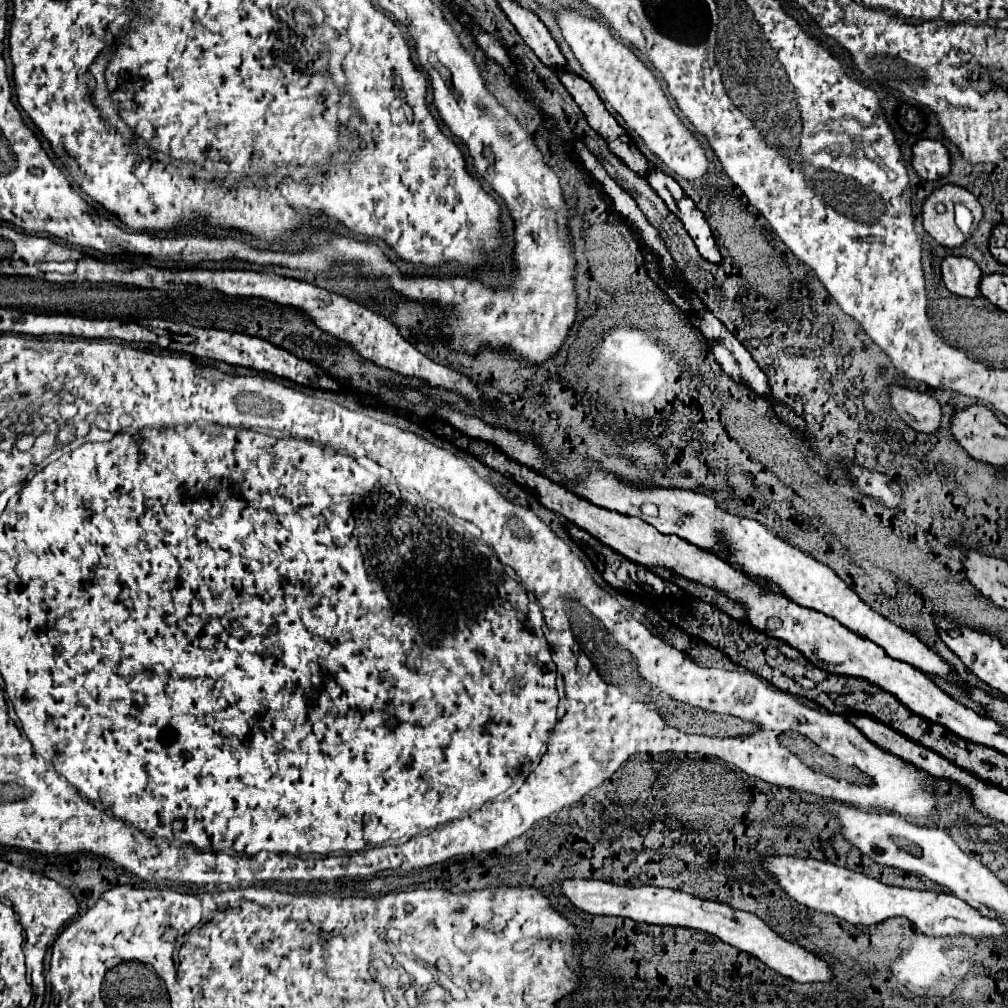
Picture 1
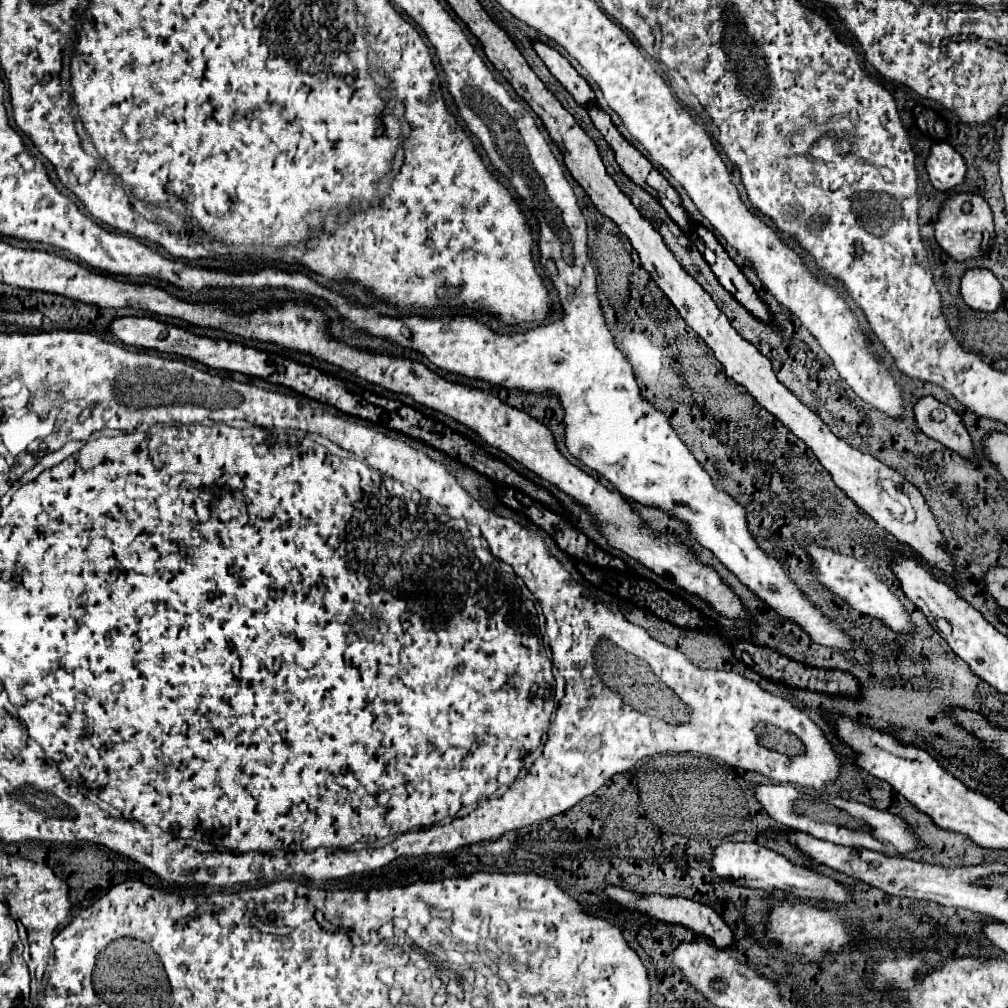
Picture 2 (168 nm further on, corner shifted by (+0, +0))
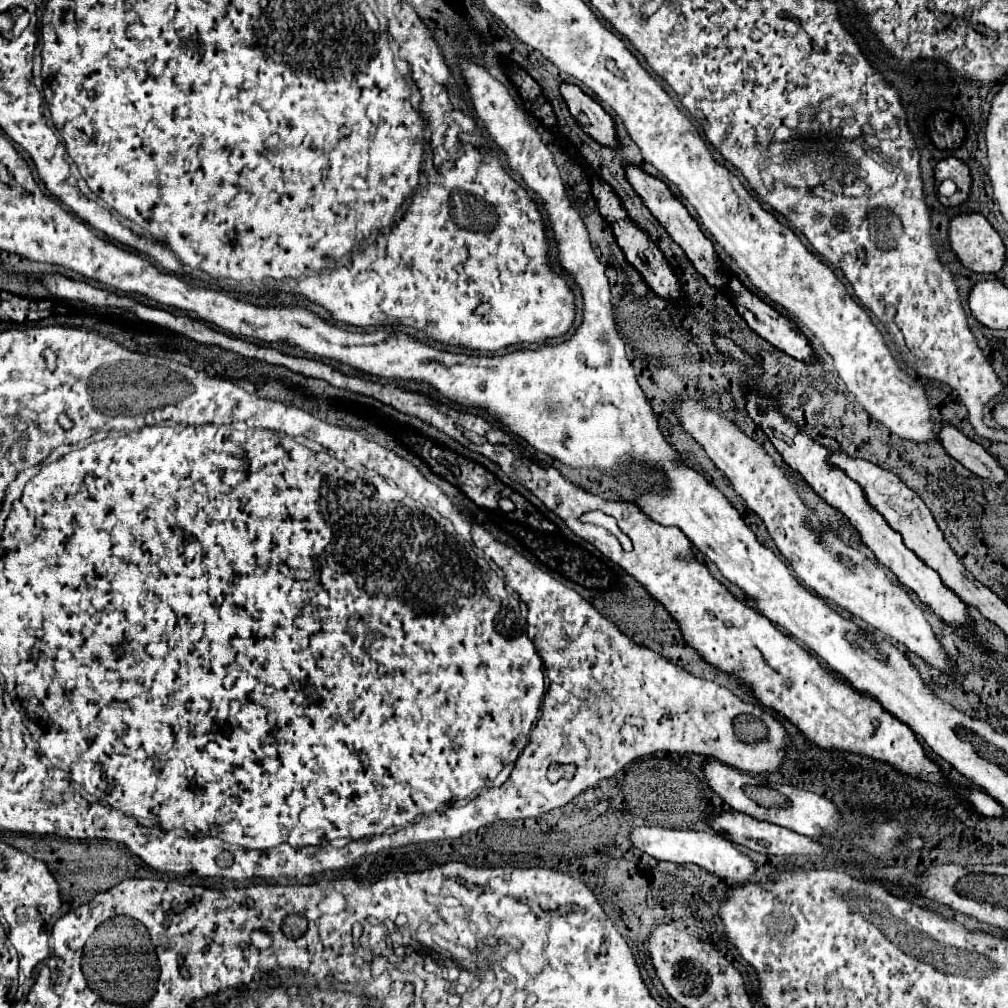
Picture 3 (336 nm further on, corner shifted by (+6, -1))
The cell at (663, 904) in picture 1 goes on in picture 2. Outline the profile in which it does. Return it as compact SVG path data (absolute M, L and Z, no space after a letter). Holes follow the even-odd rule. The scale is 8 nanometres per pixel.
M606 887L604 891L606 897L618 901L624 909L628 911L640 911L640 913L646 913L648 917L654 917L654 919L660 919L660 921L668 921L668 923L680 923L688 929L692 929L694 933L698 935L704 935L704 937L710 937L720 949L726 949L734 943L734 933L732 929L722 921L722 917L708 905L702 905L702 903L696 903L696 901L690 901L690 899L684 899L684 897L662 897L662 895L650 895L650 897L642 897L638 893L632 893L632 891L626 891L622 887Z

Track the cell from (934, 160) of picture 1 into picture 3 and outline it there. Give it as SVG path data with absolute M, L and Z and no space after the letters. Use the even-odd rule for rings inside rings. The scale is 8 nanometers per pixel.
M948 156L944 160L940 160L936 166L934 166L934 178L936 178L936 184L940 184L942 180L950 178L956 182L958 190L954 192L954 196L938 196L938 200L944 204L944 206L958 206L962 204L966 198L968 198L968 190L970 190L970 184L972 184L972 178L970 178L970 170L968 166L954 158L954 156Z

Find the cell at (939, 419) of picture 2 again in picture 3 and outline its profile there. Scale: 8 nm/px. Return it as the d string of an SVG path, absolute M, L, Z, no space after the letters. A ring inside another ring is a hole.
M944 422L938 434L944 450L964 468L990 482L1004 482L1004 468L978 442L970 440L960 428Z

